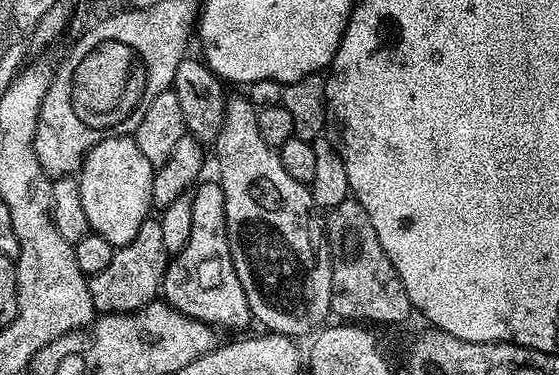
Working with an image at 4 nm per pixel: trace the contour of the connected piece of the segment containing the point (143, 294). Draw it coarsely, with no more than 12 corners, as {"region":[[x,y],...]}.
{"region":[[150,216],[88,278],[100,314],[157,301],[170,255]]}

